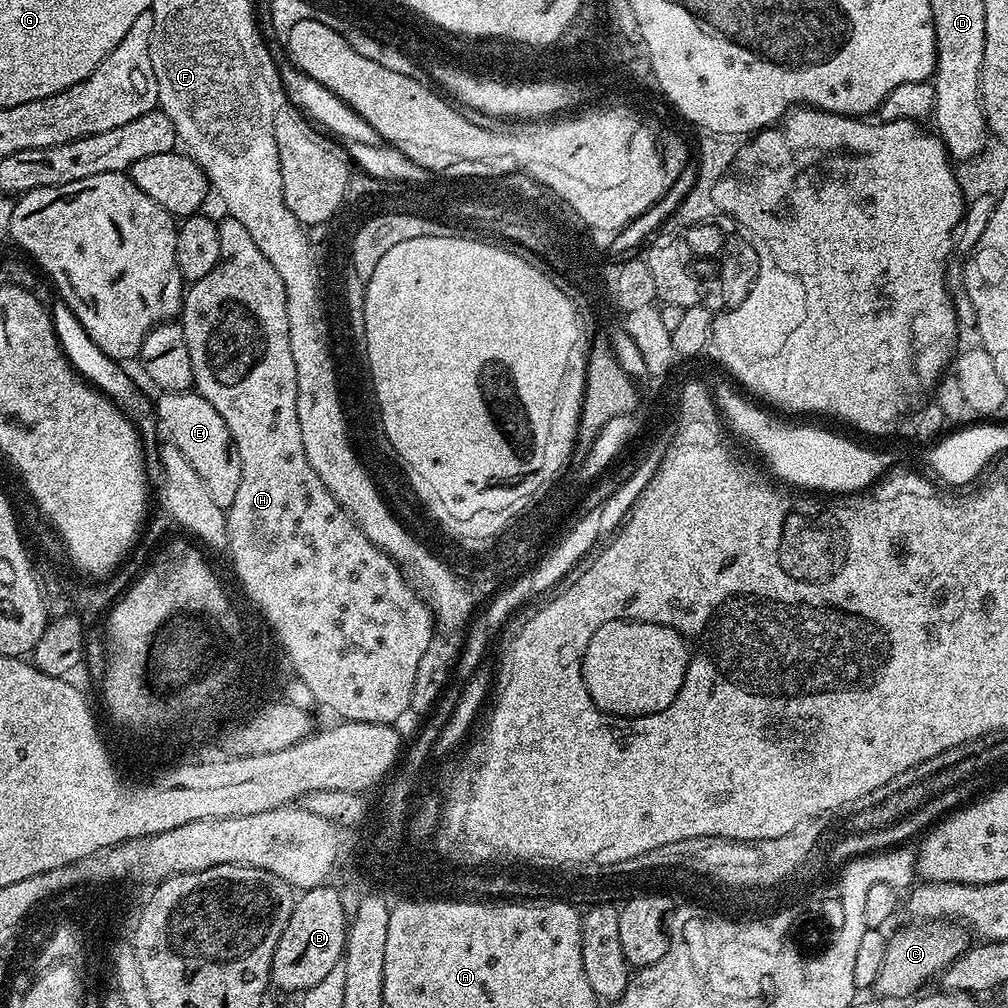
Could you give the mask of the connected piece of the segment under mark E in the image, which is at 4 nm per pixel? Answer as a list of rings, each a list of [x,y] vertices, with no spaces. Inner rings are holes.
[[[195,390],[161,391],[159,395],[154,400],[159,427],[168,431],[167,439],[178,446],[186,462],[194,466],[198,478],[202,478],[206,491],[214,497],[217,506],[226,510],[238,495],[238,482],[242,482],[242,462],[230,430],[226,422],[222,422],[222,414],[218,414],[218,410],[214,410],[214,406],[210,406],[210,402],[206,402],[206,398],[202,398]]]

